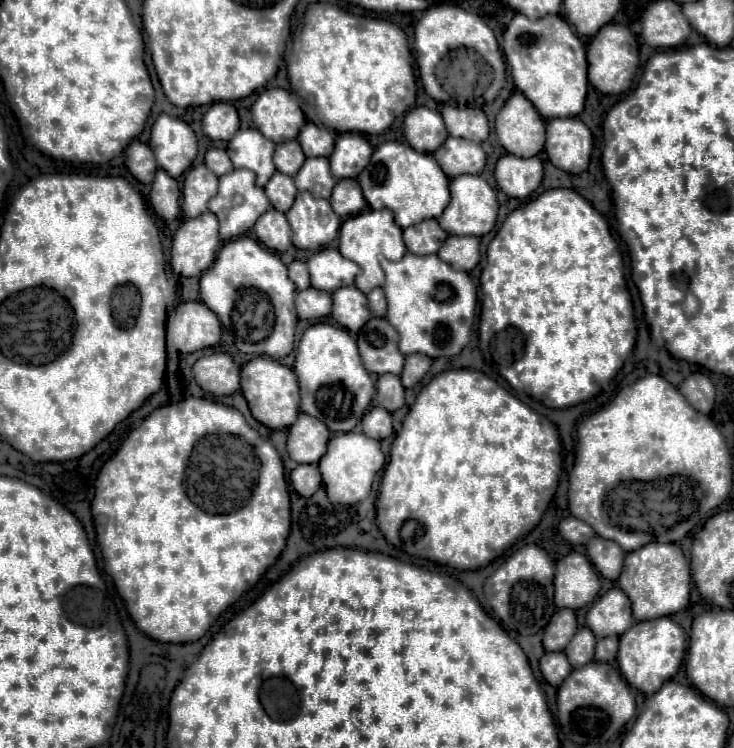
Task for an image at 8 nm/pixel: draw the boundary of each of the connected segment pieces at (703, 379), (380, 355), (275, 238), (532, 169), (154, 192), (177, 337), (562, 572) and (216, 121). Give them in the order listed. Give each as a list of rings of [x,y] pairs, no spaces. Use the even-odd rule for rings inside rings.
[[[695,372],[689,378],[685,378],[685,382],[679,386],[679,390],[693,408],[697,408],[703,414],[711,412],[711,408],[715,404],[715,386],[709,380],[709,376]]]
[[[371,318],[361,328],[359,352],[365,368],[373,374],[401,374],[405,358],[397,348],[397,330],[385,318]]]
[[[271,208],[257,220],[253,230],[255,230],[255,236],[259,238],[259,242],[265,244],[269,250],[285,252],[291,246],[291,228],[289,228],[283,212],[277,212]]]
[[[505,154],[497,160],[495,166],[497,186],[513,198],[527,198],[543,180],[543,162],[539,156],[533,158],[517,158]],[[527,176],[529,176],[529,190],[527,190]]]
[[[157,170],[157,176],[151,184],[151,204],[153,210],[163,216],[167,222],[175,220],[179,214],[179,184],[165,170]]]
[[[183,302],[169,313],[166,335],[169,348],[189,354],[215,346],[221,340],[221,322],[203,302]]]
[[[571,552],[557,562],[555,606],[579,610],[593,602],[601,590],[599,572],[585,554]]]
[[[215,102],[203,116],[203,132],[211,140],[231,140],[237,130],[239,116],[229,102]]]

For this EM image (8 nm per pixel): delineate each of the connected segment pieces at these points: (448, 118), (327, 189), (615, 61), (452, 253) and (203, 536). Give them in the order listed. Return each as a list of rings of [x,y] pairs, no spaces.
[[[443,106],[441,110],[445,126],[451,136],[461,136],[473,142],[483,142],[489,136],[487,116],[481,108],[451,108]]]
[[[307,158],[293,180],[299,192],[311,192],[315,198],[329,198],[335,186],[335,178],[329,170],[329,158]]]
[[[605,24],[587,45],[588,81],[601,94],[621,94],[629,88],[639,66],[639,44],[623,24]]]
[[[449,236],[437,254],[449,266],[469,272],[481,260],[479,238],[475,238],[475,236]]]
[[[185,398],[183,402],[161,406],[153,414],[149,414],[143,420],[143,424],[132,429],[123,446],[99,472],[99,478],[95,482],[95,498],[91,504],[91,512],[95,520],[97,540],[101,544],[101,552],[105,560],[105,572],[113,578],[117,592],[127,602],[127,610],[133,622],[147,636],[159,642],[175,642],[175,644],[199,640],[219,618],[221,612],[225,612],[241,594],[251,590],[283,552],[291,528],[289,492],[287,492],[287,482],[285,482],[285,472],[279,452],[269,440],[261,438],[259,432],[247,424],[247,420],[239,410],[225,404],[217,404],[207,398]]]

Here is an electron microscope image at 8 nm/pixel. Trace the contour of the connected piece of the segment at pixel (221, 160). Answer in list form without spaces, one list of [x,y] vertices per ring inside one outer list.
[[[211,148],[211,150],[205,154],[205,166],[207,166],[211,172],[215,172],[217,176],[223,176],[223,174],[233,172],[233,164],[231,164],[227,152],[221,150],[221,148]]]

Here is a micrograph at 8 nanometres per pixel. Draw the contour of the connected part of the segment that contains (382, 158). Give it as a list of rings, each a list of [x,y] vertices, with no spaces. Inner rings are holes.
[[[401,142],[381,144],[357,180],[369,206],[375,210],[389,208],[401,228],[413,226],[427,218],[439,218],[449,204],[449,178],[441,172],[433,156],[417,152]]]

